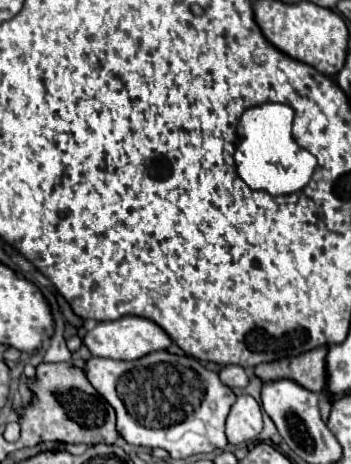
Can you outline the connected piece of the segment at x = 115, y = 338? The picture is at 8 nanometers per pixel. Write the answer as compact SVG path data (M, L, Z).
M122 316L118 320L98 322L84 336L84 346L92 352L92 356L104 356L104 358L114 358L114 360L136 360L150 352L166 350L170 344L172 340L158 324L146 318L138 318L138 316Z

